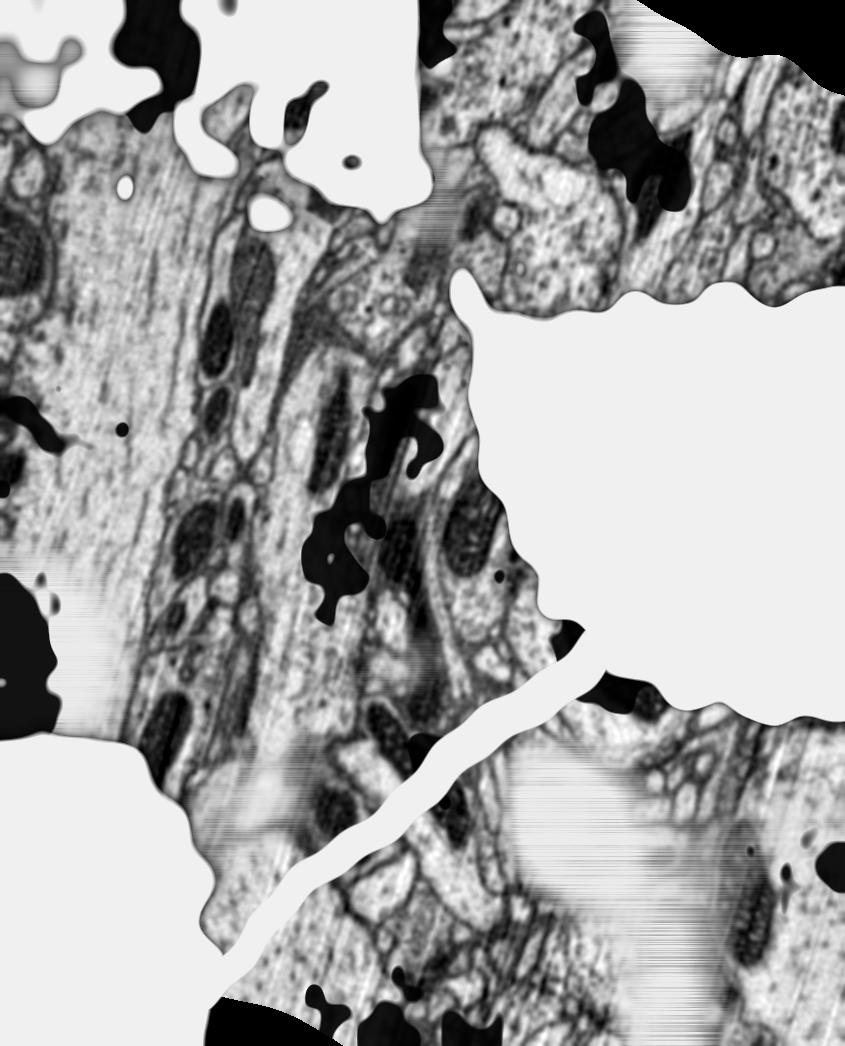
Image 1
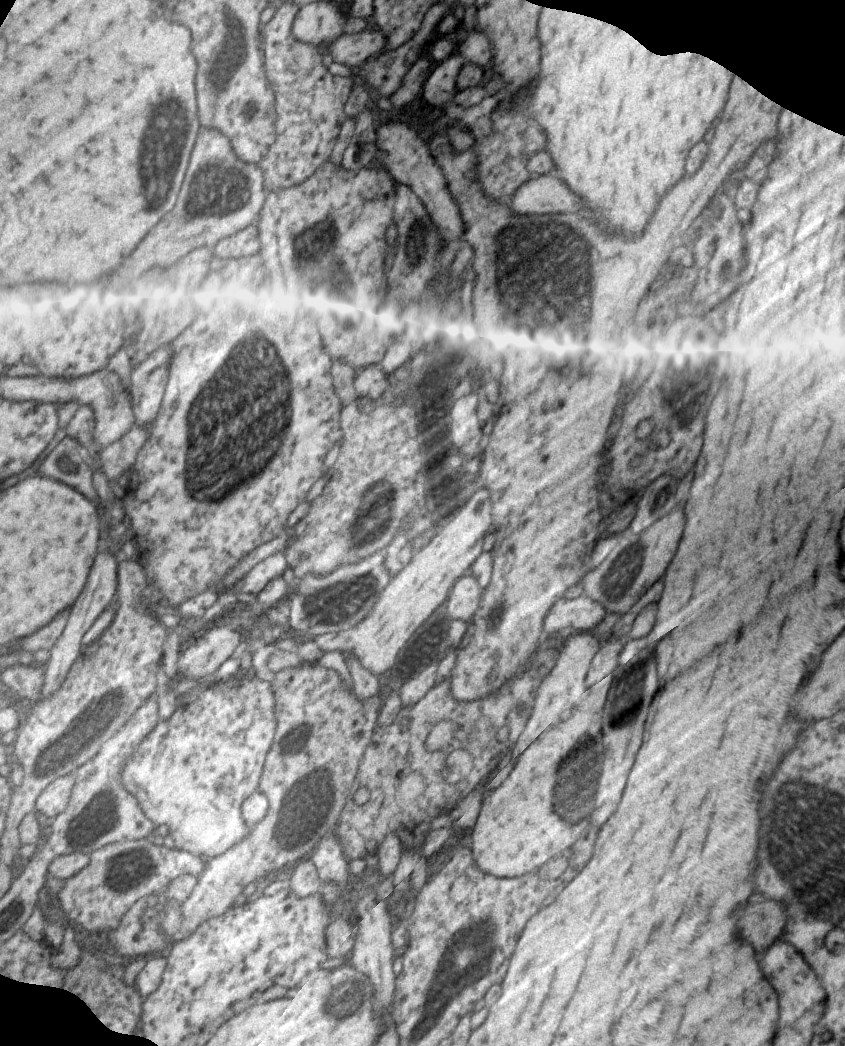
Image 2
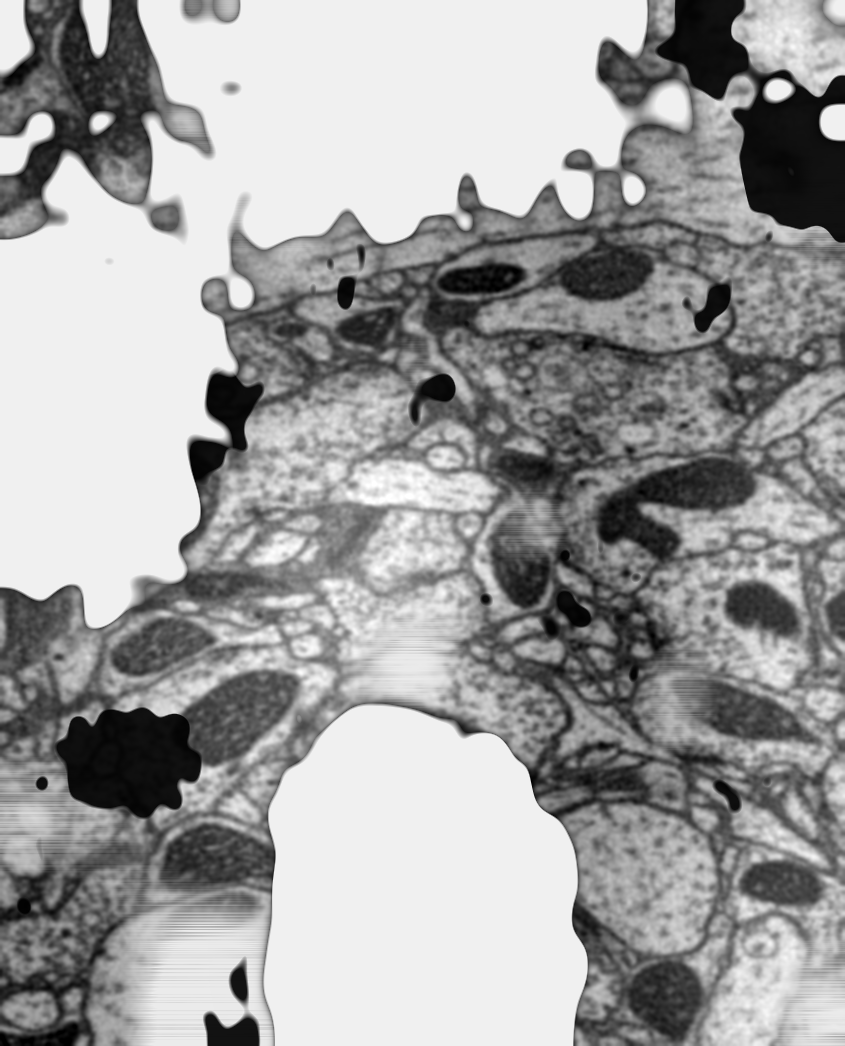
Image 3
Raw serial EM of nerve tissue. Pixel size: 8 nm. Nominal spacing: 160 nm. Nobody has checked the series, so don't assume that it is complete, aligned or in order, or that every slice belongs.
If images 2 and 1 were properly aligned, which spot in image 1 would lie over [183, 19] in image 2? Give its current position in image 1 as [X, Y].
[746, 1028]

